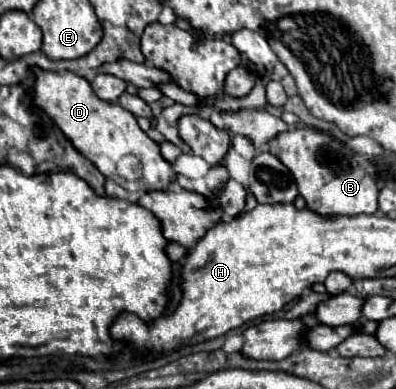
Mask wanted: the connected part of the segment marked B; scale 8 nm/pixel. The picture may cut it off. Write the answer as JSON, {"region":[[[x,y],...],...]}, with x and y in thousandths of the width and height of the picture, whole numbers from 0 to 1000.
{"region":[[[745,329],[689,355],[679,365],[679,391],[735,437],[755,499],[770,509],[780,540],[816,555],[902,555],[952,545],[957,483],[947,447],[932,442],[932,416],[866,365],[846,360],[846,350],[790,329]]]}

